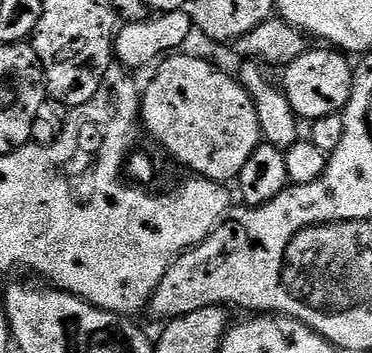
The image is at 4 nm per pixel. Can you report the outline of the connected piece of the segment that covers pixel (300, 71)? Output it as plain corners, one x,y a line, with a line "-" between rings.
309,48
307,53
294,59
294,63
290,63
283,70
282,88
288,97
290,107
297,118
308,123
322,119
322,115
334,115
343,111
348,106
352,94
353,62
348,62
351,60
335,48
320,48
324,49

